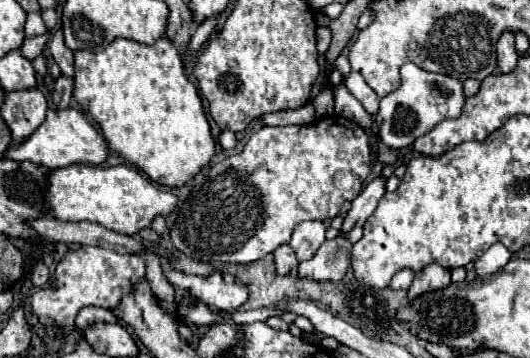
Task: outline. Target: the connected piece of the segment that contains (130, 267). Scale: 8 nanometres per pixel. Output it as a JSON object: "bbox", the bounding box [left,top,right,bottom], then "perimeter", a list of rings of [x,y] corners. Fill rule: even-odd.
{"bbox":[31,247,145,335],"perimeter":[[[79,247],[77,251],[69,251],[67,257],[55,269],[55,287],[39,289],[31,301],[33,311],[39,321],[49,329],[49,335],[57,333],[57,325],[63,333],[69,333],[75,325],[73,319],[81,307],[105,307],[115,309],[119,299],[131,289],[131,283],[145,277],[145,263],[137,255],[121,255],[117,251],[107,251],[103,247]]]}

